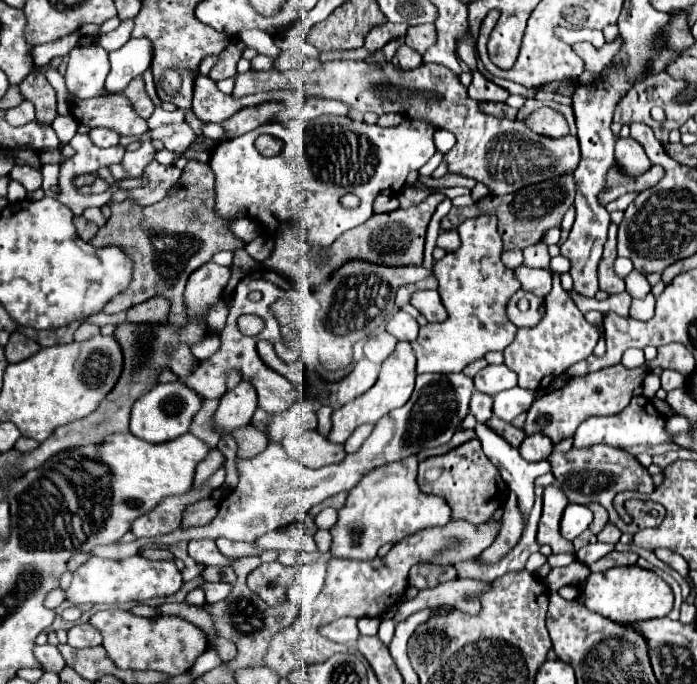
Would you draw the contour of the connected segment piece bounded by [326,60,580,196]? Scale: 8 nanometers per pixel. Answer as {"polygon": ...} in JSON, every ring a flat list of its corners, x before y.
{"polygon":[[332,60,326,62,326,100,342,100,356,108,360,114,374,112,378,116,396,112,404,118,416,118,432,124,434,128,444,128,456,136,456,144,450,152,444,154,444,162,448,164,448,172,474,178,490,188,490,194,502,196,520,190,522,186,530,186,534,182,542,182,546,178,574,172,574,166,580,162,578,138,568,134,562,138,542,138,532,130,526,130,524,120,506,120,484,114,474,100,468,98,466,88,460,84,458,76,442,64,420,64,414,70,398,70,392,62,354,62,354,60]]}

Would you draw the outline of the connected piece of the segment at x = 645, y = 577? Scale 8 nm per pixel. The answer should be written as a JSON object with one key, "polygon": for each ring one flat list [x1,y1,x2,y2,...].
{"polygon":[[636,564,616,566,606,572,590,574,586,584,586,608,620,624,662,618,672,610,672,604,674,604,674,594,670,586,658,574,644,570]]}

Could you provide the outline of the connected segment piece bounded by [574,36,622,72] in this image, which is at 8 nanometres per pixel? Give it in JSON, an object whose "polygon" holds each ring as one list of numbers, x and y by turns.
{"polygon":[[618,36,614,42,604,44,600,50,596,50,596,48,594,48,592,44,588,44,588,42,574,44,574,50,576,50,576,54,584,60,586,70,600,72,600,70,620,52,620,46,622,46,622,36]]}

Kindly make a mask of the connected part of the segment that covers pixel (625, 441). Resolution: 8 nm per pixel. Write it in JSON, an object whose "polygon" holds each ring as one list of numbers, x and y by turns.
{"polygon":[[634,396,630,400,630,404,626,406,626,410,622,410,614,416,588,418,586,422,582,422,582,426,578,426,578,430,576,430,574,446,582,448,582,446,598,444,598,442,604,442,604,444,614,446,614,448,662,446,662,444,670,442,670,438,666,438,666,430,662,430,662,426,664,426,664,416,654,408,654,404,644,396]]}

